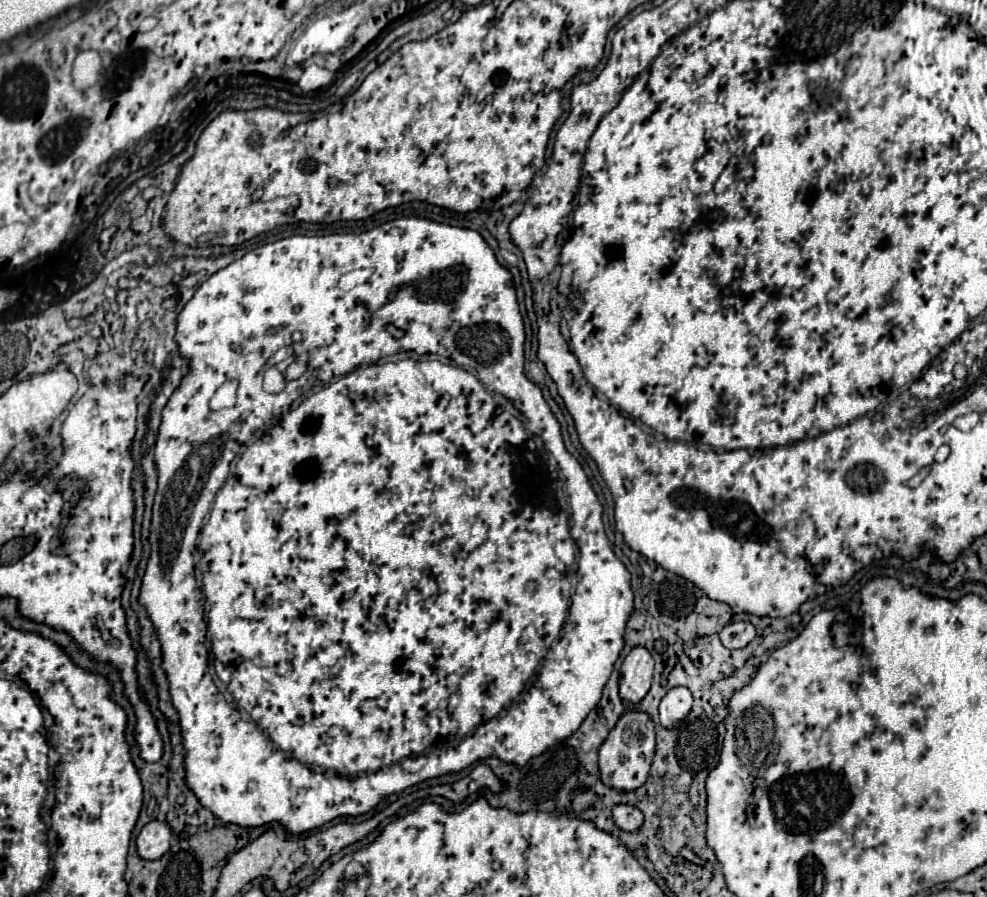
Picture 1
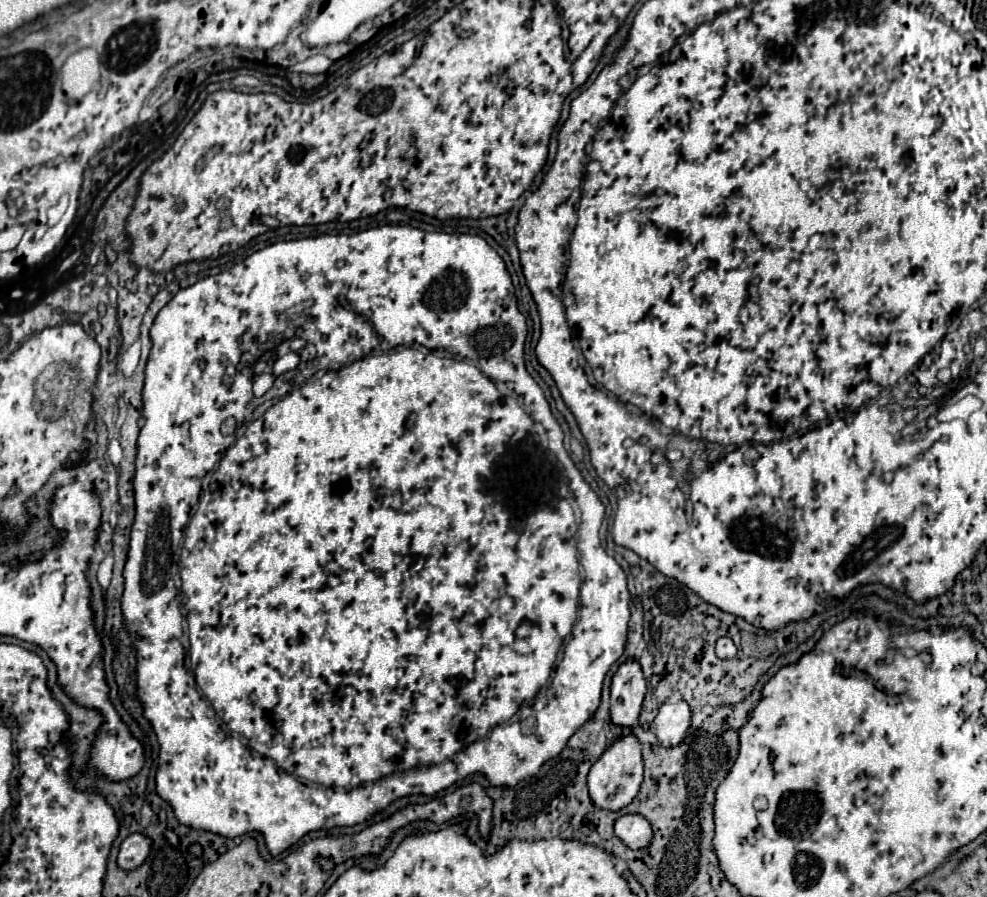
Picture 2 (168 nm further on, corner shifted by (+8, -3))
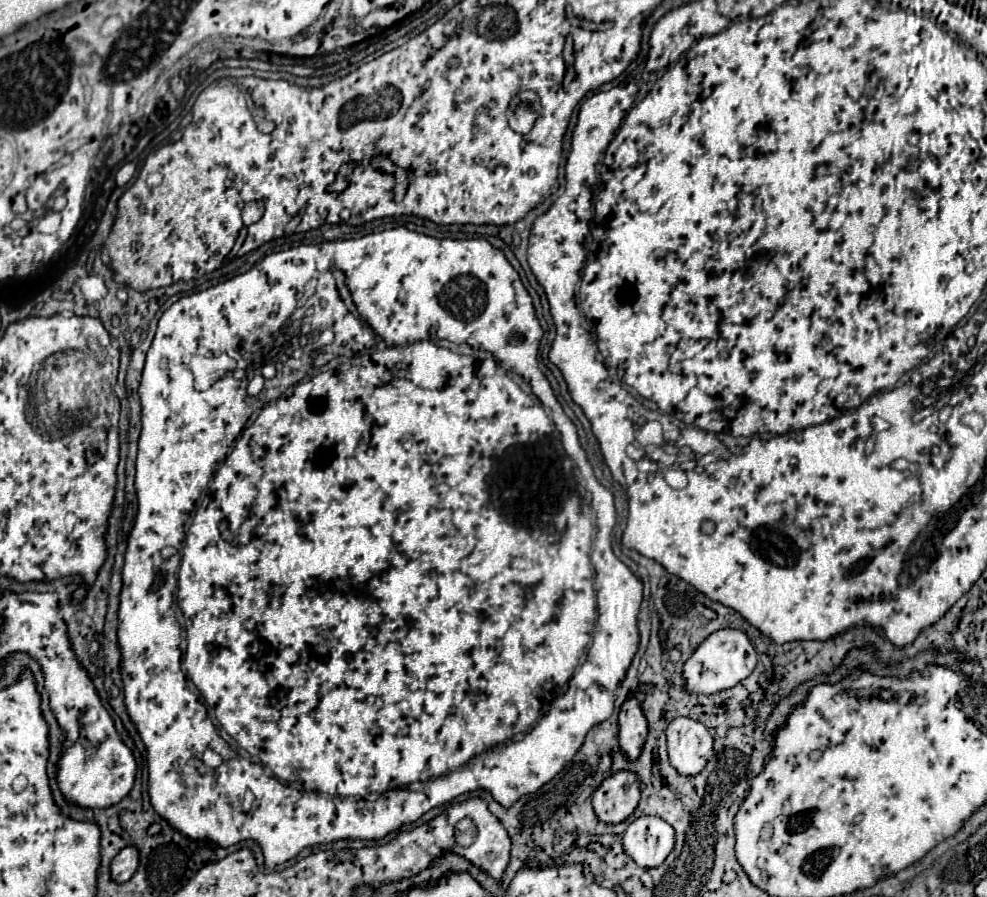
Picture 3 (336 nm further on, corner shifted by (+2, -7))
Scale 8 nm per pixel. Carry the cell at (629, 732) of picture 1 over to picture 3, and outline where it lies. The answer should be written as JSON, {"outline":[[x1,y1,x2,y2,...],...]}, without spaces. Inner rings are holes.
{"outline":[[624,770,612,774,594,792,594,812,606,824,624,822,638,806,640,788,636,774]]}

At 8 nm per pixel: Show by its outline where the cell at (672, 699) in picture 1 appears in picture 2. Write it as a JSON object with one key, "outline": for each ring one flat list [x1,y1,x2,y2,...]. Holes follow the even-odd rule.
{"outline":[[684,700,680,702,664,702,658,708,658,714,654,718,656,736,662,742,662,746,674,746,680,744,690,728,690,708]]}

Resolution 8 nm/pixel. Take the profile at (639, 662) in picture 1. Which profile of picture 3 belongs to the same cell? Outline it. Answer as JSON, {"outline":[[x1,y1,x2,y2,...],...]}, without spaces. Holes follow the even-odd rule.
{"outline":[[628,698,620,710,620,750,628,760,636,760,646,742,646,718,636,698]]}

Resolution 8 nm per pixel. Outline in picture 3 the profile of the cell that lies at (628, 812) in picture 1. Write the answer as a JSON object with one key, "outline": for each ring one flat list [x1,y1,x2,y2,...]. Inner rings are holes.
{"outline":[[660,816,636,818,622,836,624,852,642,868,660,866,674,850,676,832]]}

